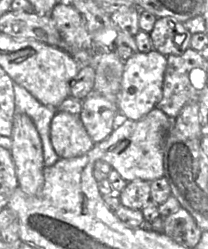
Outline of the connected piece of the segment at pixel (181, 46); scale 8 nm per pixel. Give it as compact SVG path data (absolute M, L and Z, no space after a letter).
M173 17L157 18L150 32L153 50L164 56L180 55L190 48L192 34Z

